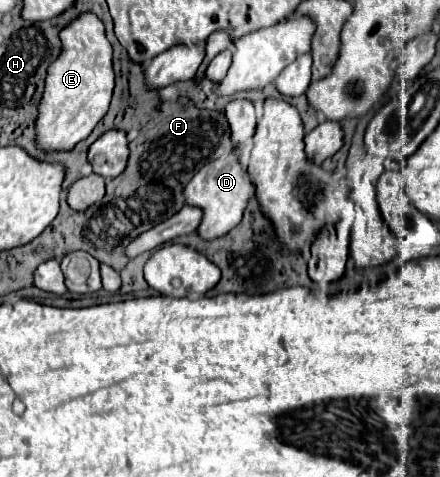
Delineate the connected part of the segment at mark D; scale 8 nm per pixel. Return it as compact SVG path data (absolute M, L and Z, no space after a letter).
M237 150L205 164L185 186L185 202L203 208L203 222L197 228L197 232L205 240L231 232L241 222L243 212L251 198L253 198L253 180L249 178L249 170L245 170Z

